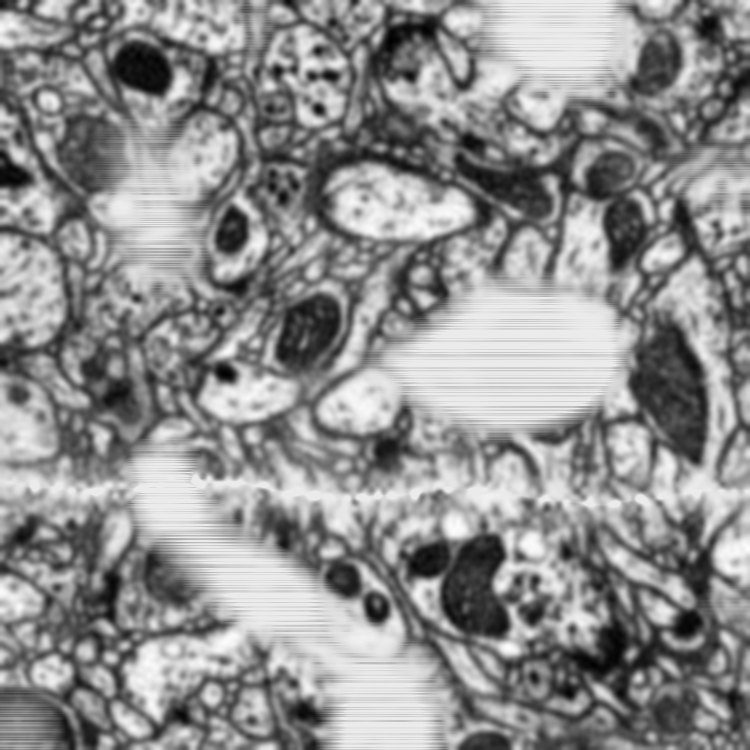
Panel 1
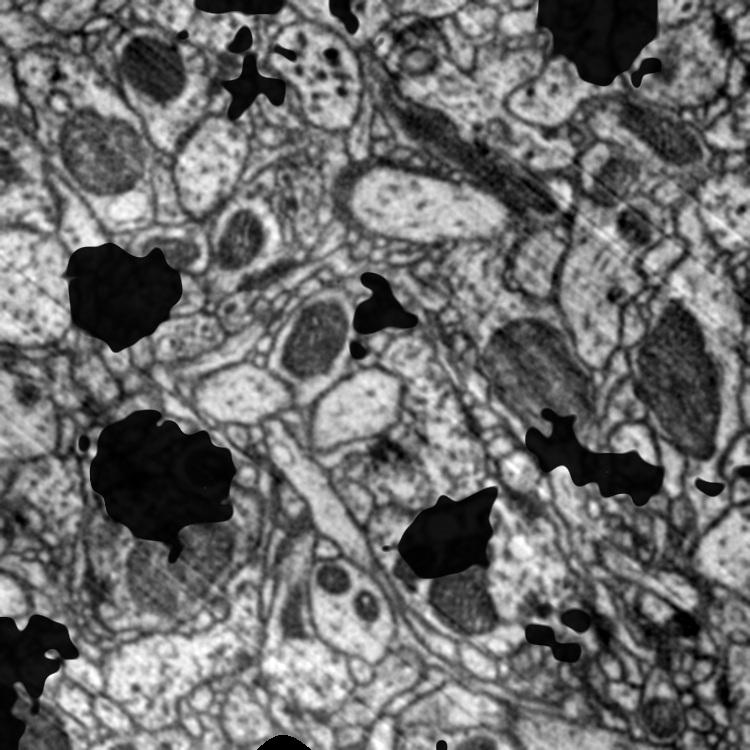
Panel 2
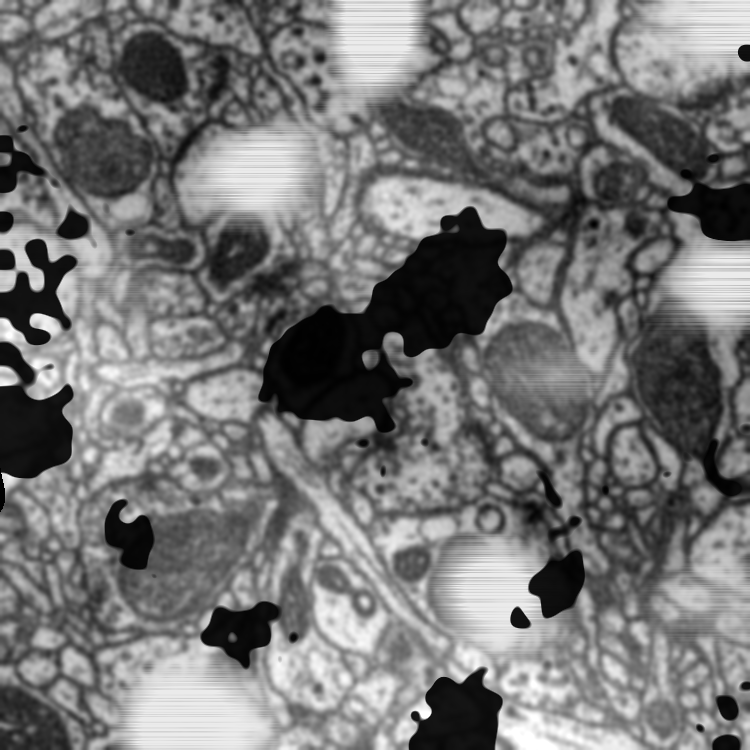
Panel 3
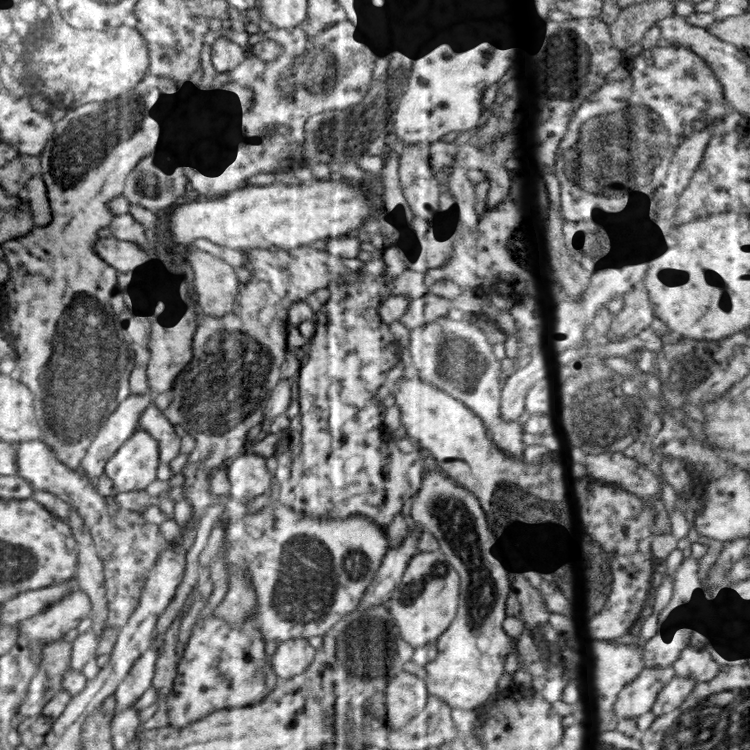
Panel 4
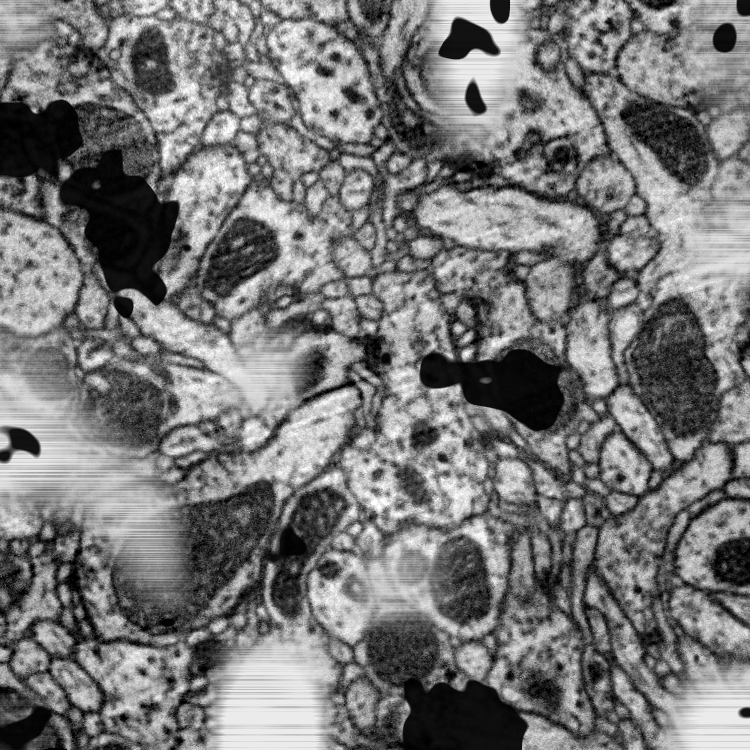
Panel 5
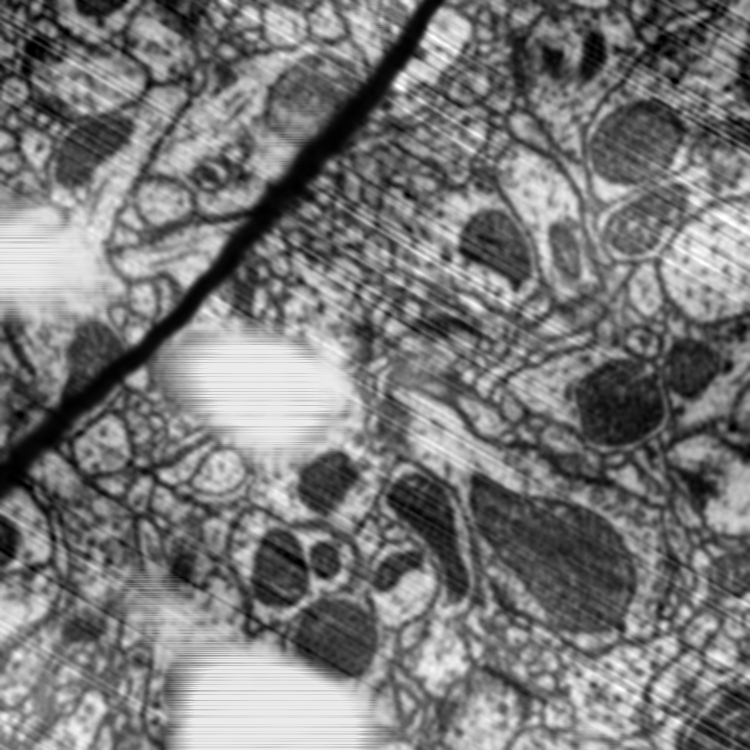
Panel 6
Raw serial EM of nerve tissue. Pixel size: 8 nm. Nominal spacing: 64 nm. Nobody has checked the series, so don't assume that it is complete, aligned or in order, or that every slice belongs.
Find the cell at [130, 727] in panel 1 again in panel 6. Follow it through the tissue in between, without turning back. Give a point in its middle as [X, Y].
[682, 672]

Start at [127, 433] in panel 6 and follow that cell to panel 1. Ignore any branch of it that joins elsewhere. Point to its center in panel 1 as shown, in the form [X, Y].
[629, 449]

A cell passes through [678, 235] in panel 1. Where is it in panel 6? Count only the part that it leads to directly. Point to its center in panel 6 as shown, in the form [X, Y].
[199, 256]

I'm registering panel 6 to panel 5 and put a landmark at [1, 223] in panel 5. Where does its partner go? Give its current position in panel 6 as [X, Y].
[740, 216]

